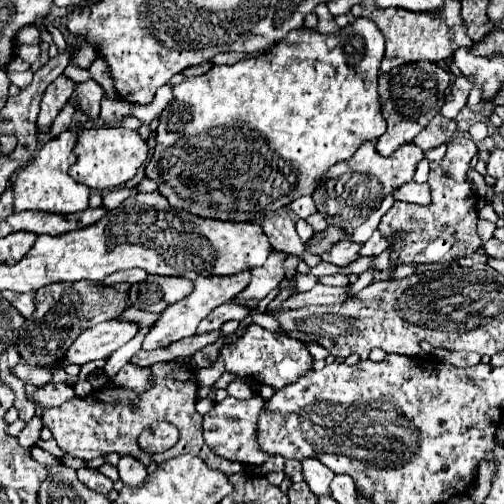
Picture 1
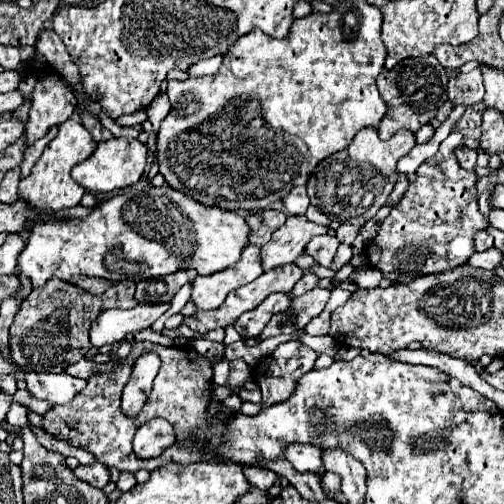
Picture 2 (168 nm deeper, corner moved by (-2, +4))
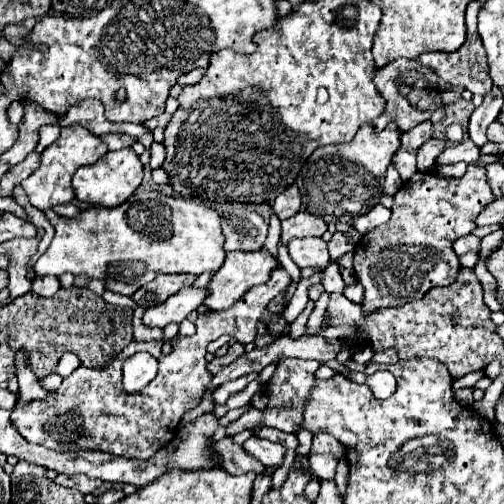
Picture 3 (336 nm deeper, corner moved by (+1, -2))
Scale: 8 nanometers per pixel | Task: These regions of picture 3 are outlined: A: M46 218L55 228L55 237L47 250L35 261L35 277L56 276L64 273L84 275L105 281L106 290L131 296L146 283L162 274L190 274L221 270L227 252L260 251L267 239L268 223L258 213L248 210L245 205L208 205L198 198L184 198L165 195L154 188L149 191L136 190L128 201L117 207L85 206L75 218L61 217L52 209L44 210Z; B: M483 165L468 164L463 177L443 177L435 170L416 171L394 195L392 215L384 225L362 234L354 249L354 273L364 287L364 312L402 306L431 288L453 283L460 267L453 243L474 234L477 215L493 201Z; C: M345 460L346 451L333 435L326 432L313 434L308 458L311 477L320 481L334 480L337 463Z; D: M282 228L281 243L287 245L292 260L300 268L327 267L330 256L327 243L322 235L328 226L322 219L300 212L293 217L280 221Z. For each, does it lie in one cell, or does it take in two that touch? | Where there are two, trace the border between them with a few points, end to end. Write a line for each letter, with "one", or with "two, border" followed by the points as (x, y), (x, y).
A: two, border (217, 207), (224, 234), (223, 247), (226, 252)
B: one
C: two, border (310, 454), (330, 453), (337, 462)
D: two, border (321, 237), (313, 235), (296, 237), (287, 245)

